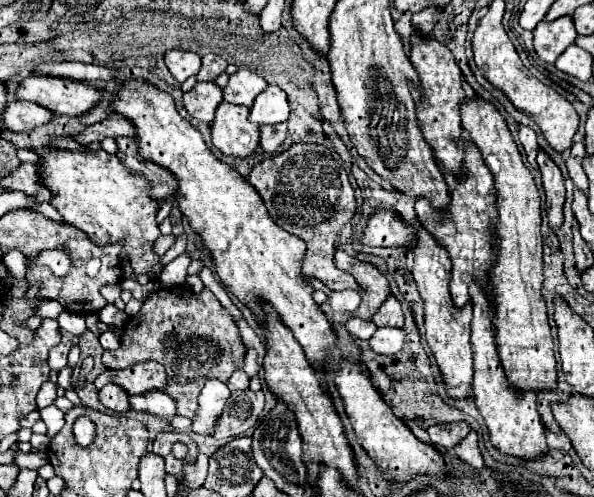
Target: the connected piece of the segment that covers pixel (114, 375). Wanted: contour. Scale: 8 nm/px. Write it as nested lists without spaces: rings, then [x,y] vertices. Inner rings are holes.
[[[143,362],[143,364],[135,364],[131,368],[125,368],[125,370],[105,370],[101,376],[97,376],[95,386],[103,388],[109,382],[119,384],[129,394],[143,394],[153,388],[163,390],[167,384],[167,376],[165,376],[165,368],[161,368],[161,364]]]

